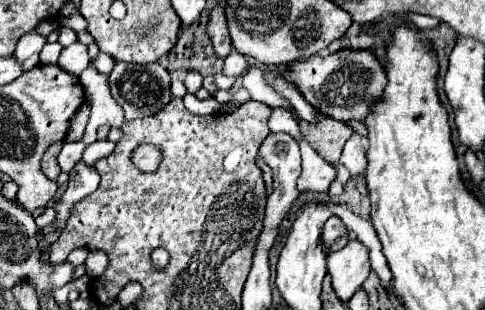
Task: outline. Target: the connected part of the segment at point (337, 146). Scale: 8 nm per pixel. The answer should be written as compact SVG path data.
M319 111L315 113L315 123L299 121L299 129L303 139L327 161L339 161L341 149L345 141L355 133L345 122L329 119L321 115Z

